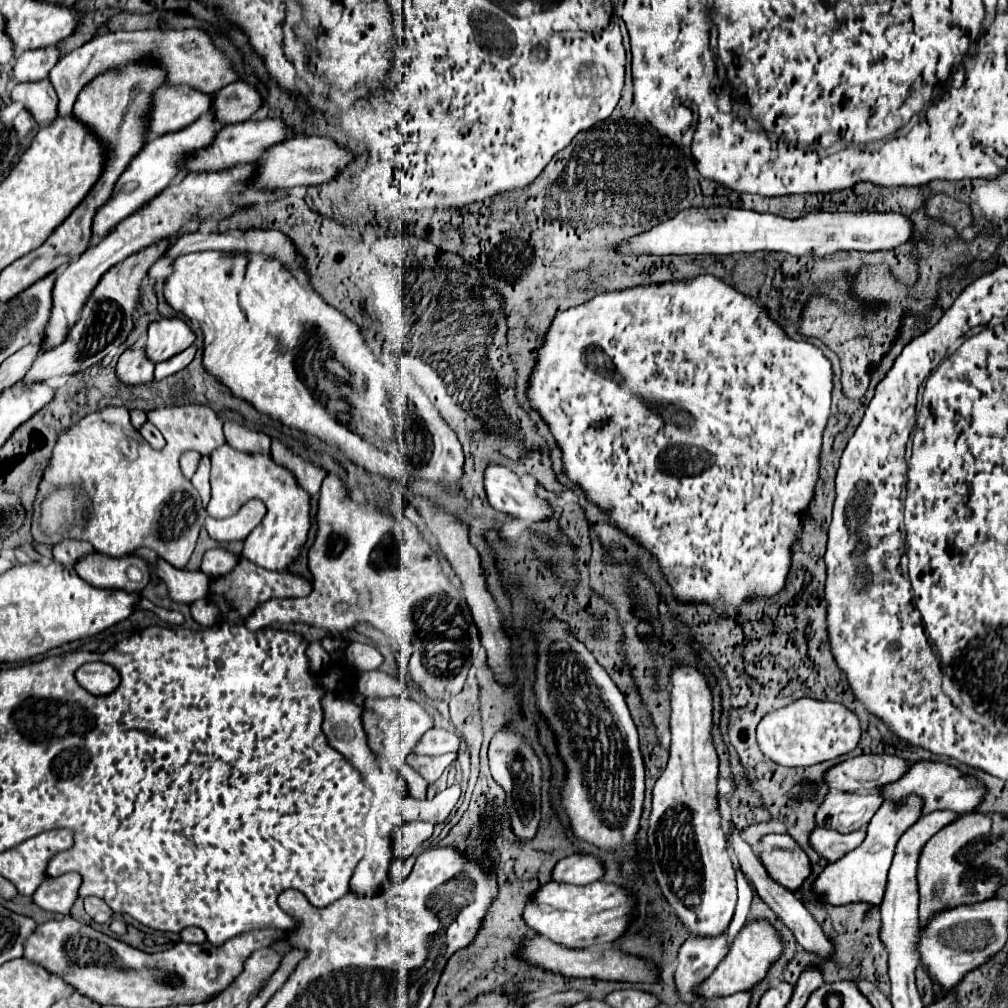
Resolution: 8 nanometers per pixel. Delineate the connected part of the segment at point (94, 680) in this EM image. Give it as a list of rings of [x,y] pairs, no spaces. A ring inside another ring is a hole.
[[[85,663],[75,671],[75,679],[95,695],[107,695],[119,685],[119,673],[107,663]]]

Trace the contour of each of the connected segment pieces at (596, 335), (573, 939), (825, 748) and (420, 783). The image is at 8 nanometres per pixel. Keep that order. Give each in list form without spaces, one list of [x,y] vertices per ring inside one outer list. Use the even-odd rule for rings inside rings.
[[[705,273],[693,279],[687,277],[659,285],[649,283],[619,291],[603,291],[581,305],[557,313],[537,349],[537,359],[527,387],[527,401],[555,437],[563,453],[563,473],[583,489],[589,503],[599,507],[603,513],[609,513],[609,523],[615,529],[639,541],[641,547],[657,559],[659,569],[673,589],[677,601],[711,605],[721,609],[723,617],[733,617],[753,599],[771,599],[785,589],[791,569],[793,545],[803,533],[801,517],[809,515],[809,503],[815,497],[815,487],[819,481],[819,455],[823,431],[831,415],[831,391],[833,363],[819,347],[809,341],[795,341],[787,337],[783,327],[771,317],[769,309],[763,307],[759,299],[747,297],[721,277]],[[783,425],[791,425],[791,429],[783,433]],[[701,475],[705,483],[703,487]]]
[[[595,881],[589,885],[545,883],[525,903],[523,921],[541,937],[571,949],[613,943],[625,933],[631,917],[633,901],[629,893],[617,885]]]
[[[801,697],[787,707],[767,713],[757,725],[757,743],[765,757],[777,765],[807,767],[827,759],[835,759],[853,751],[859,743],[861,725],[853,711],[835,701],[819,701],[813,697]]]
[[[405,761],[404,766],[399,775],[402,776],[406,782],[407,787],[409,787],[409,795],[413,797],[413,799],[425,799],[427,795],[428,783],[415,771],[411,768]]]

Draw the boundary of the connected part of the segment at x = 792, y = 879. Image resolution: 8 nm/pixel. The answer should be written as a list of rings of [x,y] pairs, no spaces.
[[[765,835],[761,837],[759,847],[759,859],[773,881],[795,891],[811,873],[807,855],[791,841],[791,835]]]

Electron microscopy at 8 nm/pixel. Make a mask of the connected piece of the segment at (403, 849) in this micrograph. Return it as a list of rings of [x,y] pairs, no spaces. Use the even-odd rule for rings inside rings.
[[[411,821],[393,832],[392,853],[399,859],[407,859],[425,839],[431,837],[434,825],[429,821]]]

